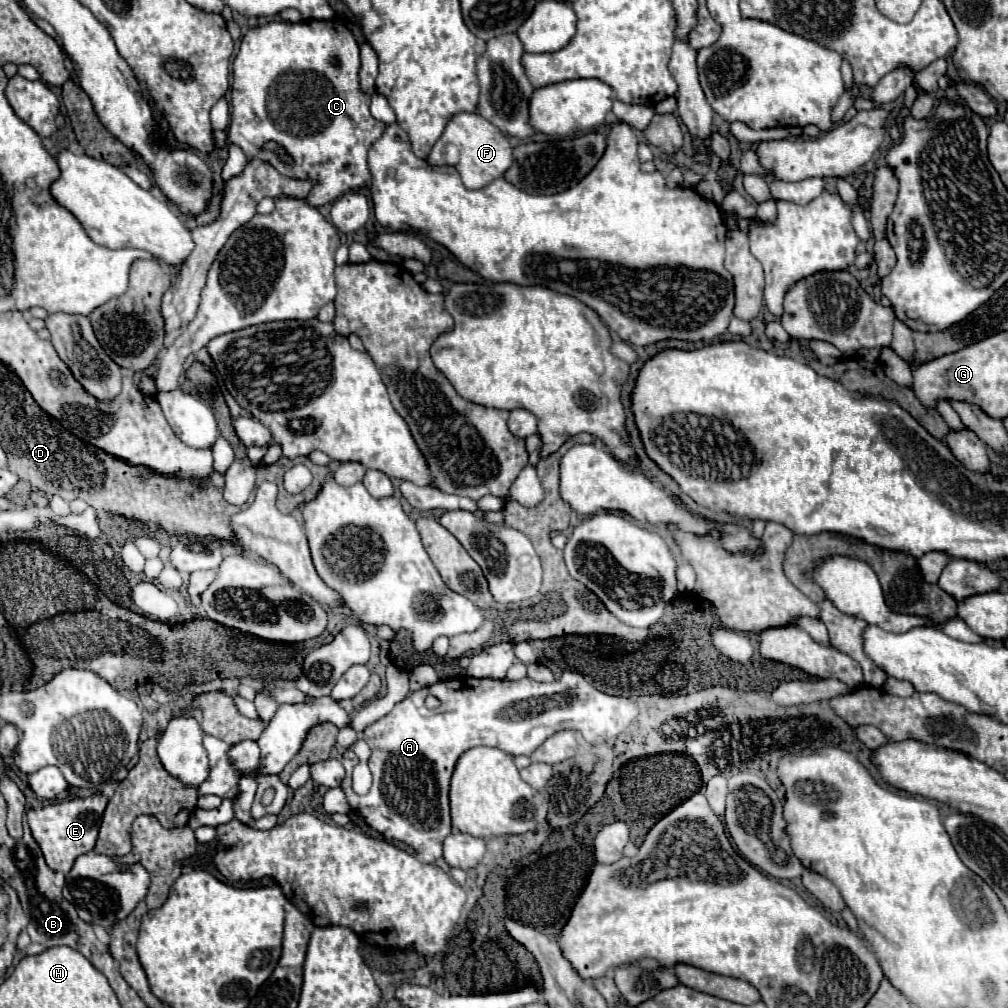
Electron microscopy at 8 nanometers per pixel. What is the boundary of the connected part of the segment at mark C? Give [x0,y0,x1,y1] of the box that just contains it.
[228,18,386,206]

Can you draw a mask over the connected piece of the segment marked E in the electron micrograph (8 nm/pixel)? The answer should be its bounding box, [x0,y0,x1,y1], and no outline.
[28,794,108,874]

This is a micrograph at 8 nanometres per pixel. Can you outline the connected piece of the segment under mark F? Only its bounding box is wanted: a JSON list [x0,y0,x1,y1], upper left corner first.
[428,112,512,190]

